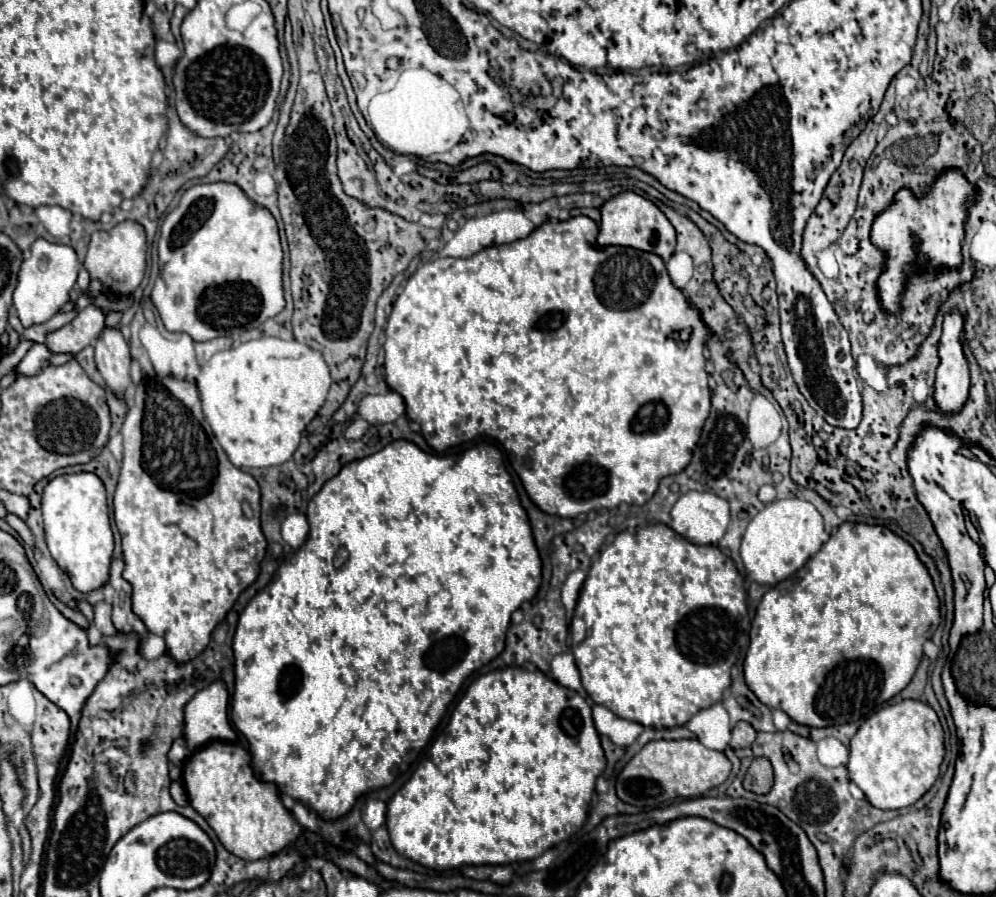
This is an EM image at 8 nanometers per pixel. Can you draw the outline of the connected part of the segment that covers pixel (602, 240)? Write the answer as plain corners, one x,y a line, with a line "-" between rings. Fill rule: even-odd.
625,190
609,198
601,206
601,224
597,242
599,246
631,246
643,252
653,252
667,262
667,258
671,258
671,254
675,252
675,228
651,200
631,190

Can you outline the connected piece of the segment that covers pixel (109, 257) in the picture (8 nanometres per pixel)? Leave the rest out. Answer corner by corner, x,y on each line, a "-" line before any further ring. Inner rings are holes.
125,220
107,232
95,232
91,236
85,268
89,270
91,278
97,278
103,282
105,294
117,294
117,296
131,294
143,280
145,256
147,256
147,238
145,238
143,226
139,222

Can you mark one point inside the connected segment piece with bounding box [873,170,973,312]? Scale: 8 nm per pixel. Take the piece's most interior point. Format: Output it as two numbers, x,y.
936,222

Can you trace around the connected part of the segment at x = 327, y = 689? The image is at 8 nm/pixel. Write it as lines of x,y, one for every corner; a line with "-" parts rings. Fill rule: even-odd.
393,440
383,450
345,464
335,478
327,480
319,494
311,498
307,520
311,532
305,546
293,560
277,568
273,580
247,604
239,618
233,638
235,694
231,716
237,730
249,740
257,776
275,782
281,792
301,800
325,820
331,820
347,814
357,798
391,784
395,778
393,768
407,754
417,754
425,748
463,682
503,652
511,614
539,590
541,558
529,518
503,466
501,450
489,442
469,448
465,454
429,454
409,440
-
341,546
347,548
349,558
341,568
335,568
333,558

